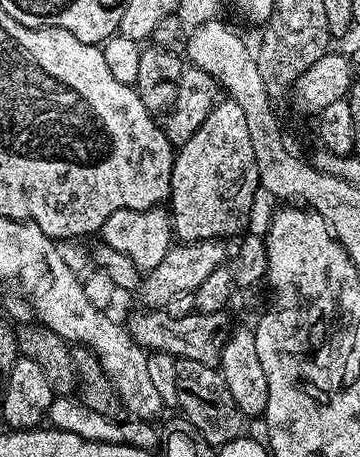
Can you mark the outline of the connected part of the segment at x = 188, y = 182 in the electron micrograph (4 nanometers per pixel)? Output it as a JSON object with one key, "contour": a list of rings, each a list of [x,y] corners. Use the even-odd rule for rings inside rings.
{"contour":[[[229,99],[219,100],[212,107],[210,114],[204,123],[200,123],[200,127],[192,135],[192,139],[188,139],[188,143],[184,143],[174,155],[174,166],[172,167],[172,175],[170,176],[170,195],[168,198],[168,209],[172,214],[172,229],[176,234],[179,242],[187,241],[212,241],[215,239],[227,239],[233,233],[241,234],[242,228],[246,225],[246,216],[250,213],[250,208],[254,205],[254,196],[260,193],[258,184],[258,168],[256,167],[256,155],[252,155],[252,139],[248,139],[248,122],[244,120],[244,111],[240,107],[240,103]]]}

